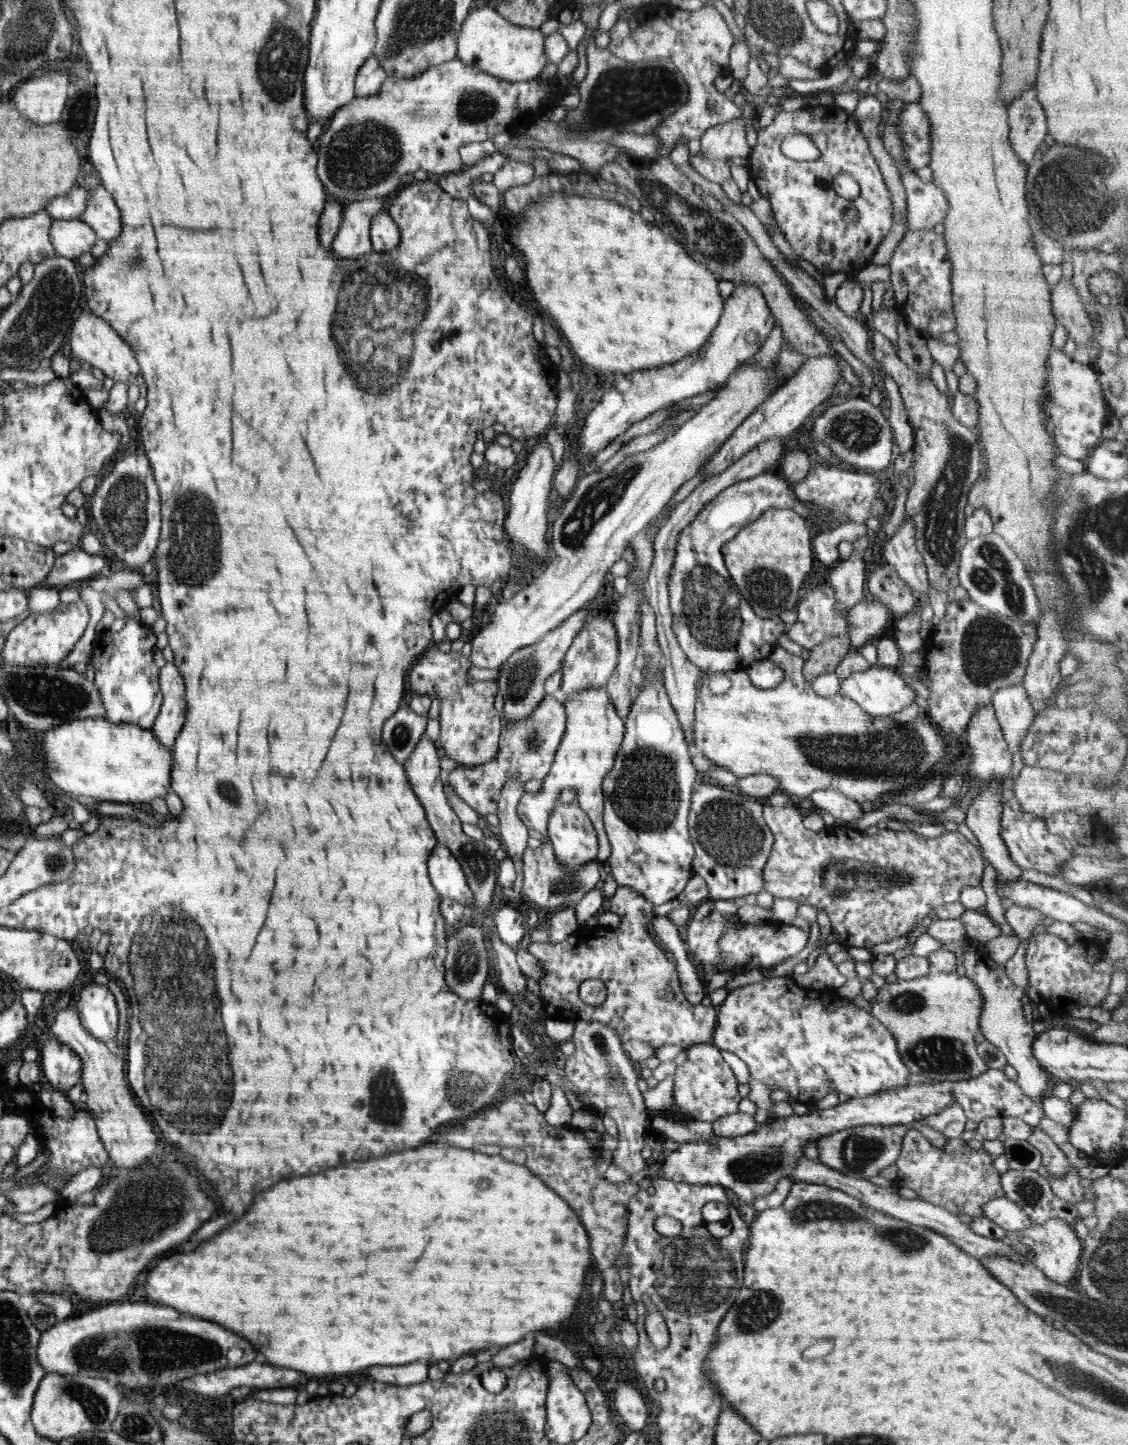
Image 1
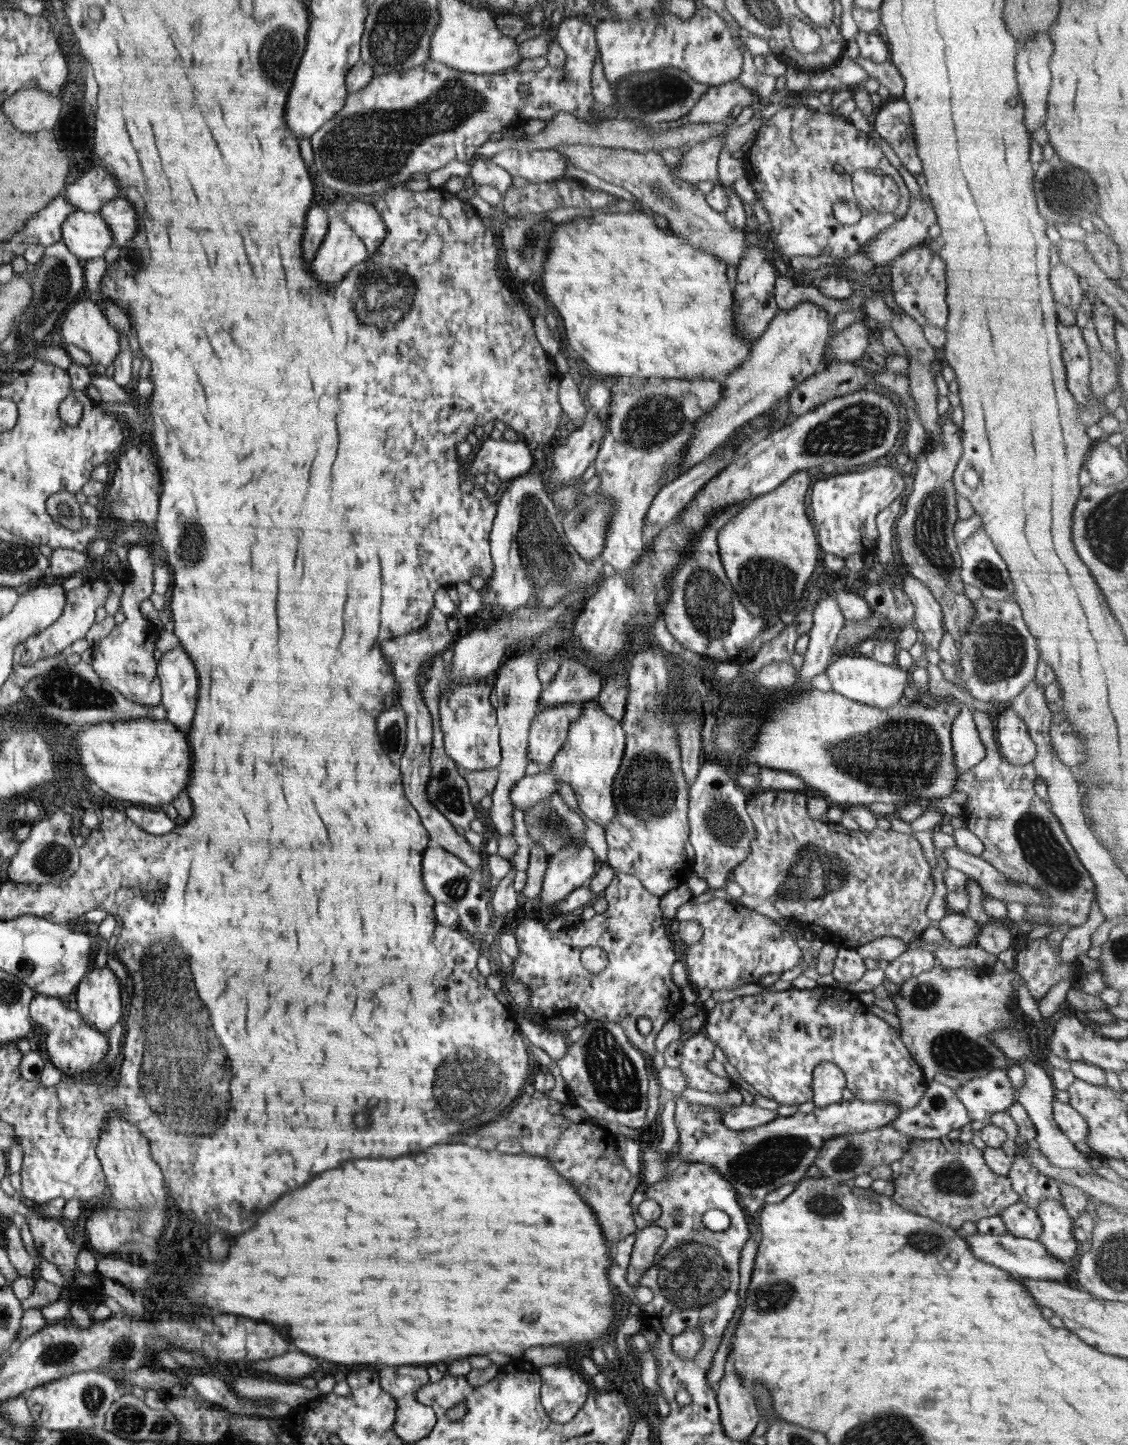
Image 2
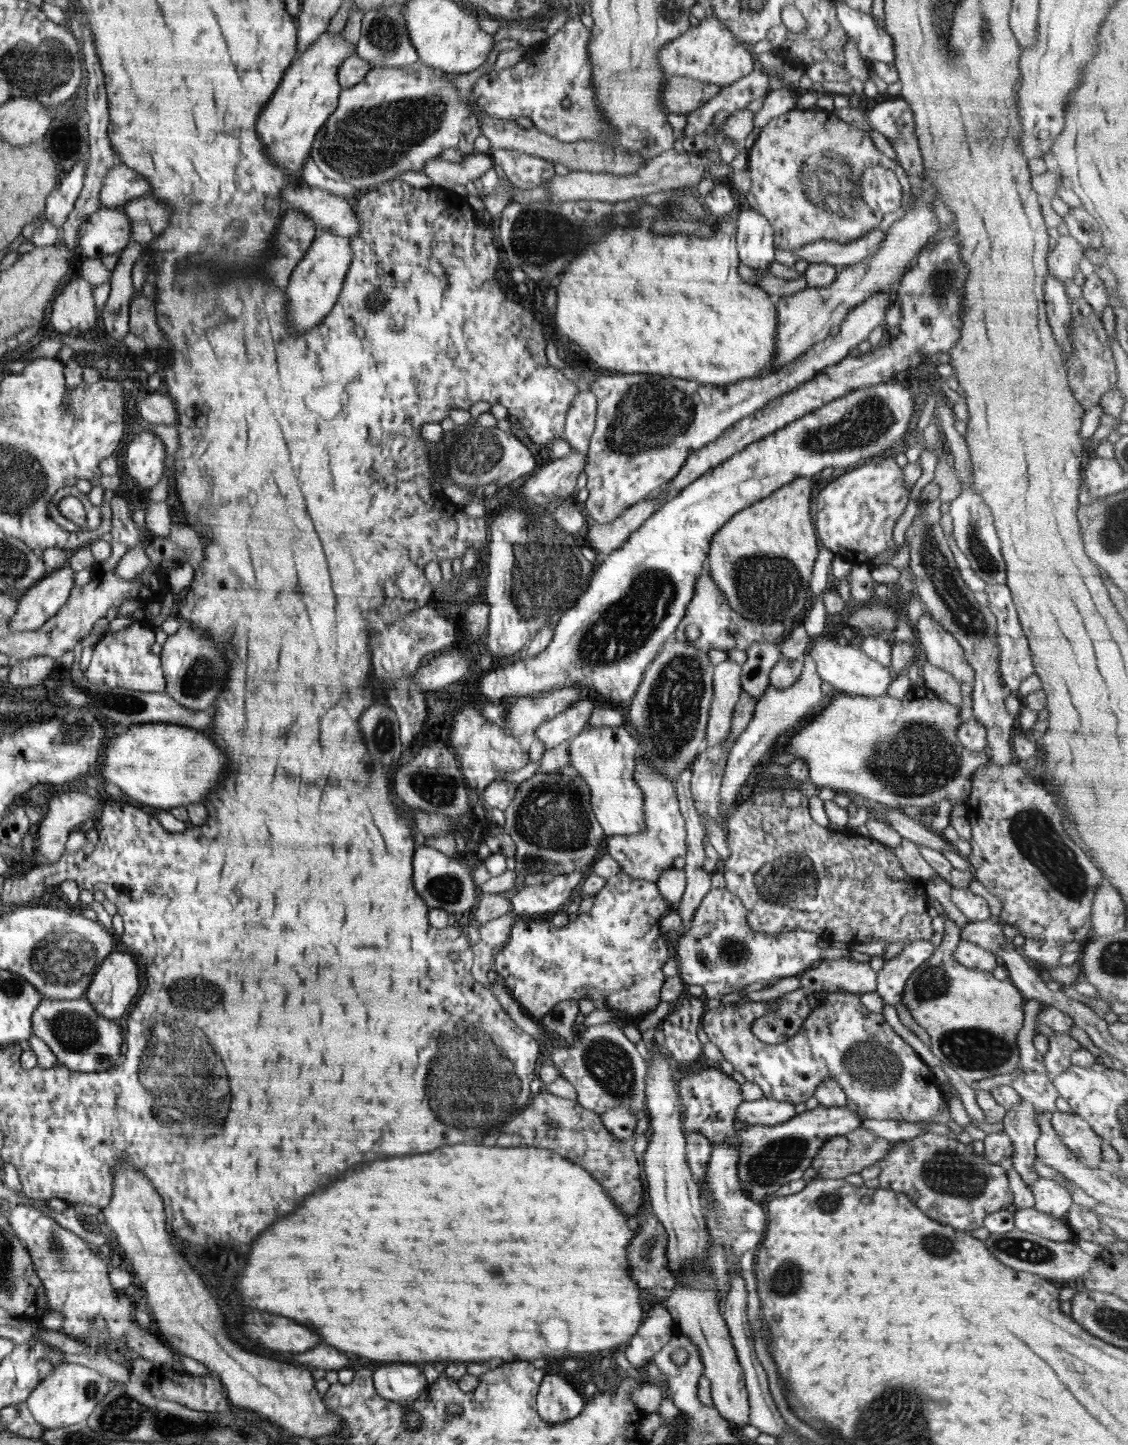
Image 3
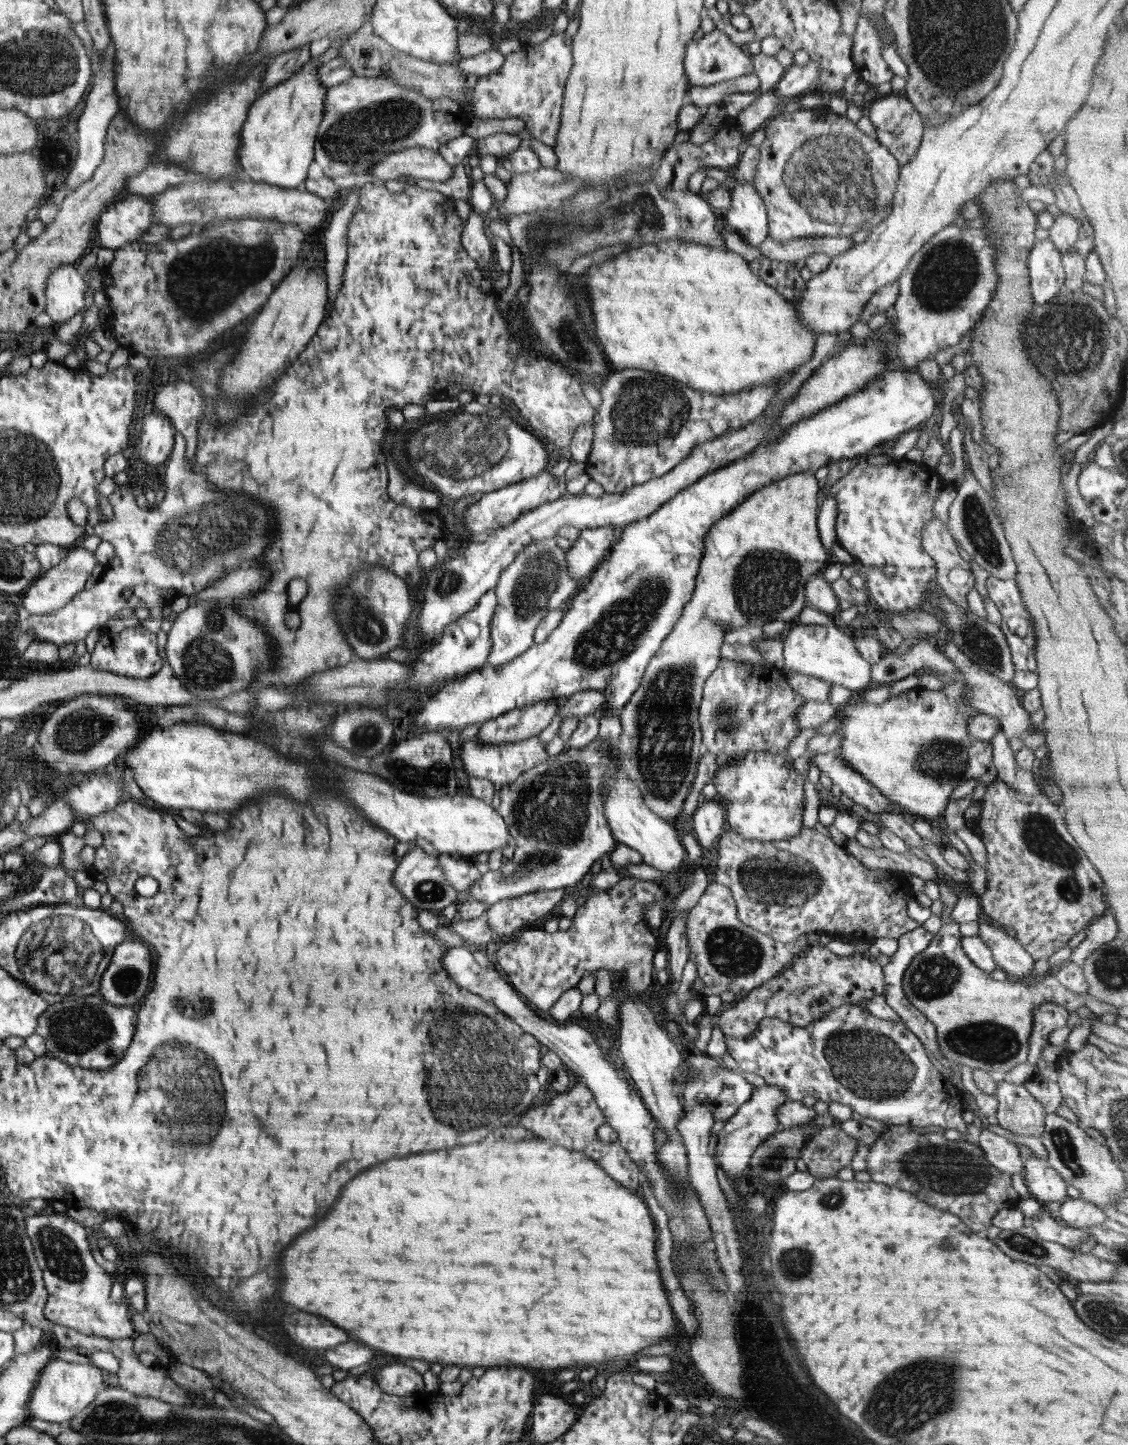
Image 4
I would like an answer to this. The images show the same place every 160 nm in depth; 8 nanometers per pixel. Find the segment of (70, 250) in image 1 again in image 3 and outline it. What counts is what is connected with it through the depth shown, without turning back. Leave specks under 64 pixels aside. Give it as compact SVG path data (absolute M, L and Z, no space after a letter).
M102 206L80 225L78 253L101 260L126 248L132 236L133 228L124 210Z

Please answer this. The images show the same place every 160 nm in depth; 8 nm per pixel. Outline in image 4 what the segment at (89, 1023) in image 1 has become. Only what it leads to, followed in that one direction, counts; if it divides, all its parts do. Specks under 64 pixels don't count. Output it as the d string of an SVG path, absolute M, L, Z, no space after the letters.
M128 936L115 949L111 963L103 972L98 994L110 1004L132 1007L134 1004L138 1004L138 1000L145 998L148 986L150 986L150 976L152 976L152 954L150 954L148 946L144 941Z

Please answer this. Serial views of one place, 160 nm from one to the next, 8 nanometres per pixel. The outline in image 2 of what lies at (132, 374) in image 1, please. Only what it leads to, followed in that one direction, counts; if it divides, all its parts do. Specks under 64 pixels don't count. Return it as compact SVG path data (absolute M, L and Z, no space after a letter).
M77 298L62 320L59 331L66 344L75 344L90 355L94 364L108 367L120 352L118 331L114 330L100 306L90 298Z

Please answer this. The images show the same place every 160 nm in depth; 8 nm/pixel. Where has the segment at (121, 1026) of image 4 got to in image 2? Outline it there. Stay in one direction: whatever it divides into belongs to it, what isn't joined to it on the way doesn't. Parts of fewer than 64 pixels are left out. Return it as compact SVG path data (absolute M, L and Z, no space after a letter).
M37 994L36 998L31 1000L30 1013L32 1018L36 1020L38 1029L46 1032L46 1052L48 1052L50 1062L61 1071L62 1076L86 1074L106 1058L106 1054L110 1050L106 1033L100 1032L94 1026L88 1026L88 1022L84 1022L82 1014L77 1010L66 1007L59 997Z

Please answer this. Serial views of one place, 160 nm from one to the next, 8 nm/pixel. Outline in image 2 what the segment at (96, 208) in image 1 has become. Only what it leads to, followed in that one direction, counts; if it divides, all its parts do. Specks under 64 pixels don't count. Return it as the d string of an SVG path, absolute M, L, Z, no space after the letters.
M122 196L109 200L98 212L113 232L120 247L126 246L138 232L134 205Z

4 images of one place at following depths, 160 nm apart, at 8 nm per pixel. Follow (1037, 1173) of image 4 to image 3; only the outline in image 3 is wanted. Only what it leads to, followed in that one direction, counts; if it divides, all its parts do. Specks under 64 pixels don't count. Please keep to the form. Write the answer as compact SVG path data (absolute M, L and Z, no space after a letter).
M1038 1178L1029 1188L1035 1198L1036 1210L1067 1223L1066 1214L1073 1201L1066 1187L1048 1178Z

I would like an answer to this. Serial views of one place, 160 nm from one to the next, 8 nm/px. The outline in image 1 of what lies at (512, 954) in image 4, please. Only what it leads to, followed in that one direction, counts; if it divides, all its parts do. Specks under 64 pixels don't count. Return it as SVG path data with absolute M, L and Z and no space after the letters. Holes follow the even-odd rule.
M616 888L612 900L606 907L620 917L618 928L583 927L557 943L535 942L527 939L523 944L526 950L540 961L543 968L543 977L538 980L537 989L548 1018L574 1024L578 1020L595 1021L615 1029L619 1034L621 1045L626 1050L625 1053L635 1062L652 1058L655 1056L656 1048L665 1044L687 1048L695 1044L712 1042L717 1007L712 1004L705 1007L701 1002L694 1005L685 997L676 963L651 933L650 925L656 918L652 902L646 902L638 892L632 892L632 888ZM588 978L598 978L606 986L606 999L598 1006L584 1003L578 995L580 984Z

